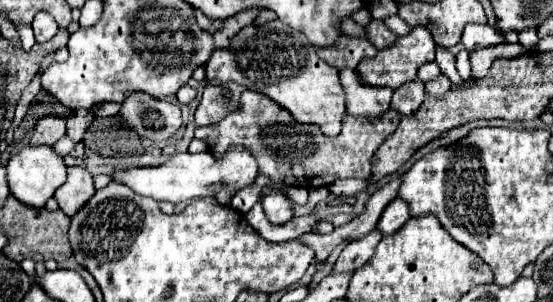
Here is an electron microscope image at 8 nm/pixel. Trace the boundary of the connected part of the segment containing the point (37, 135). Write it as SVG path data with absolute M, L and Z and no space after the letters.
M43 116L39 118L39 122L35 124L33 136L31 136L31 144L39 146L39 144L55 144L59 138L65 136L65 120L61 122L55 116Z

